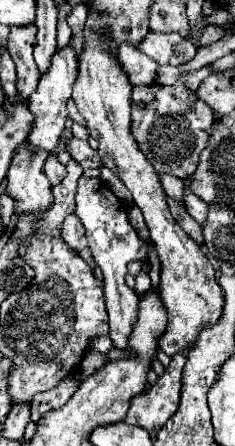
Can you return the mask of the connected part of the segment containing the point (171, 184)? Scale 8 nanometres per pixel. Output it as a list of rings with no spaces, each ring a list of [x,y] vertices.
[[[160,174],[160,182],[162,182],[164,192],[170,198],[182,200],[182,196],[184,196],[184,180],[182,178],[176,178],[176,176],[170,176],[170,174]]]

